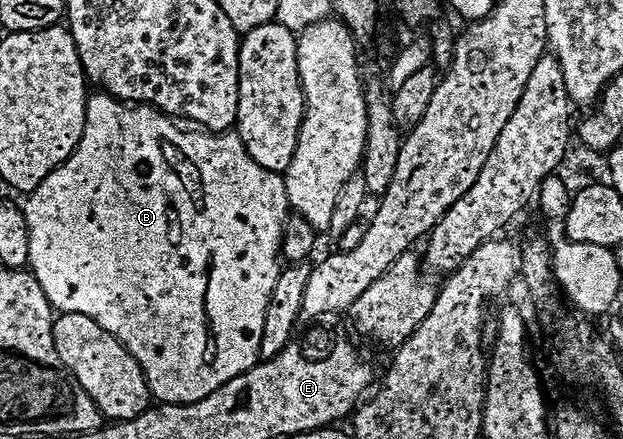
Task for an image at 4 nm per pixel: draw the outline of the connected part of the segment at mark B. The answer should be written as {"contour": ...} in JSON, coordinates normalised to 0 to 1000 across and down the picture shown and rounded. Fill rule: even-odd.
{"contour":[[[152,214],[141,216],[140,257],[136,260],[136,278],[133,280],[133,312],[127,317],[127,328],[114,344],[114,358],[111,358],[103,374],[85,385],[83,392],[61,419],[59,426],[47,440],[42,453],[39,453],[43,458],[35,458],[34,472],[40,487],[40,506],[47,515],[47,610],[59,633],[59,642],[66,651],[72,679],[82,690],[83,704],[87,704],[90,713],[116,711],[117,715],[136,715],[143,724],[149,724],[156,733],[156,743],[175,752],[175,761],[181,761],[202,788],[207,797],[207,806],[213,806],[213,815],[220,815],[220,825],[230,845],[230,856],[236,863],[236,884],[242,891],[242,900],[250,913],[265,920],[308,920],[323,907],[329,907],[335,897],[342,897],[342,888],[361,879],[361,870],[380,861],[388,847],[398,847],[416,820],[419,761],[425,743],[425,697],[432,688],[435,663],[451,617],[451,544],[457,503],[464,492],[457,415],[449,394],[425,387],[425,378],[413,378],[413,369],[406,369],[406,360],[400,360],[400,351],[393,342],[387,314],[376,298],[366,296],[356,305],[340,305],[331,296],[307,296],[313,301],[299,301],[297,294],[286,292],[286,287],[294,287],[283,280],[276,267],[241,239],[217,237],[212,241],[209,235],[186,228],[183,219],[173,219],[170,214],[157,216],[159,219],[152,219]]]}

